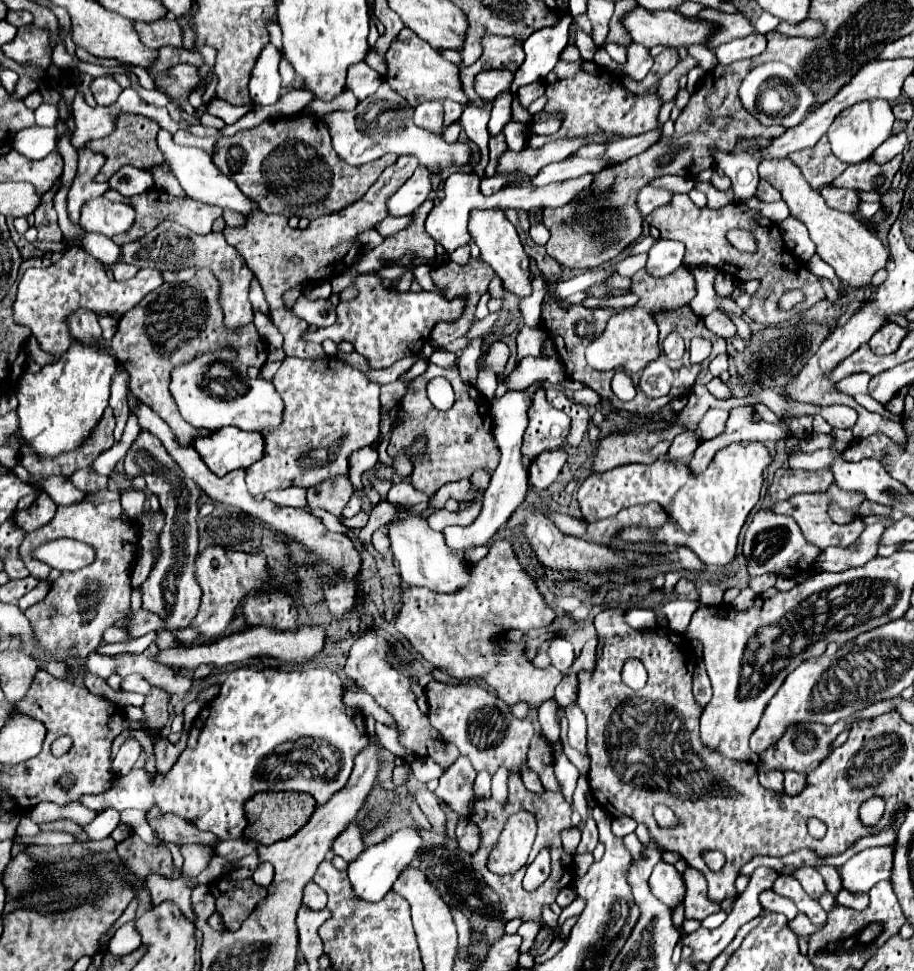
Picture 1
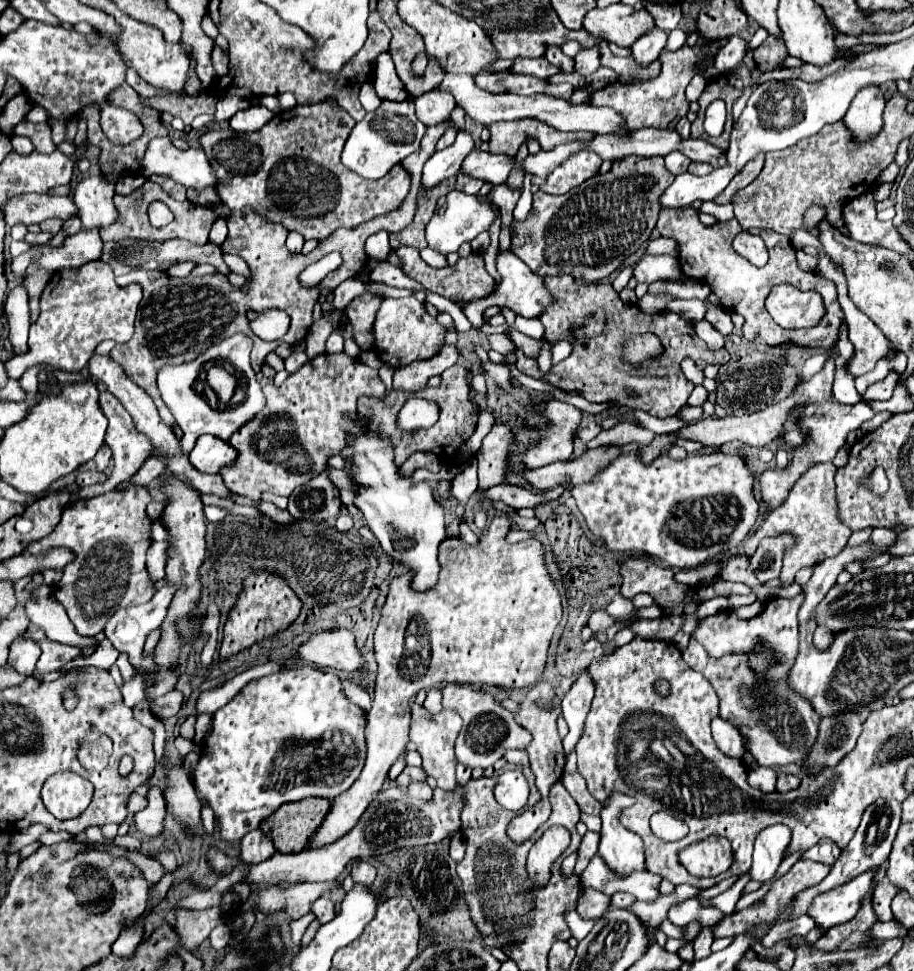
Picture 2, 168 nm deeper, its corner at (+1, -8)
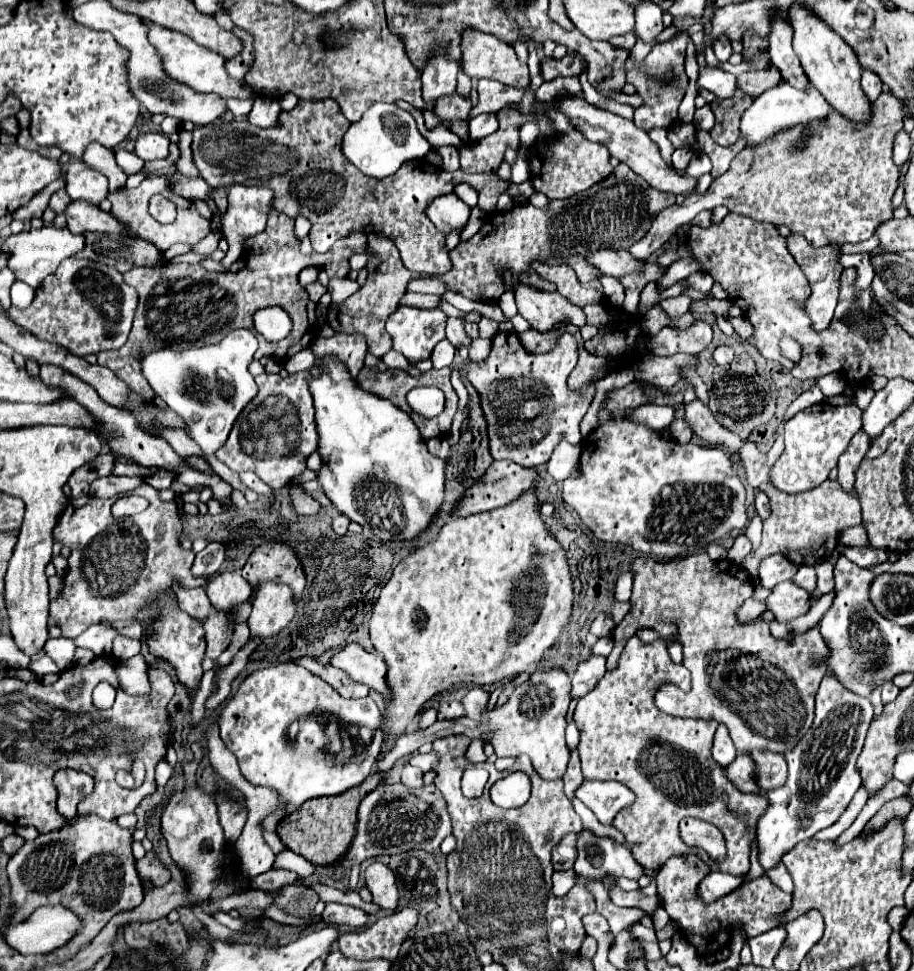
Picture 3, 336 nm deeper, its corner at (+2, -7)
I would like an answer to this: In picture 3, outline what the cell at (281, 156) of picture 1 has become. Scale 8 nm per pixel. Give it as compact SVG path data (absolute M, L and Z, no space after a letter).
M334 99L298 101L292 111L280 113L278 125L260 129L246 119L218 121L194 129L192 153L200 177L210 187L224 185L262 185L274 191L274 207L288 217L306 217L312 223L308 233L314 251L326 253L338 239L350 233L376 233L392 239L408 269L430 277L444 275L452 269L446 251L446 237L434 229L426 215L436 195L452 193L458 183L472 185L480 199L478 205L488 213L496 207L498 195L508 181L500 181L496 173L448 173L428 165L428 161L406 161L396 175L376 181L360 173L342 155L342 137L350 121L344 117Z

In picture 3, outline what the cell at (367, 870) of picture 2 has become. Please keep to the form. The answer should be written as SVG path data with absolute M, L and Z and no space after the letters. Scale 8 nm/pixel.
M372 863L364 871L366 887L372 893L372 903L384 909L396 909L398 905L398 889L394 873L384 863Z

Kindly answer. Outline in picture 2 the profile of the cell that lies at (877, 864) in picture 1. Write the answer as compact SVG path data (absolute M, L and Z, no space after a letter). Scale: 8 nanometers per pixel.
M873 870L853 878L847 884L841 884L825 894L819 894L813 900L813 906L807 910L807 916L815 920L815 928L823 934L843 922L849 922L861 906L861 898L873 890Z

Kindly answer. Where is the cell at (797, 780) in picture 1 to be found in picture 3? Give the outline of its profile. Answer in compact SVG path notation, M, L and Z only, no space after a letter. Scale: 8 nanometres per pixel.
M752 751L752 759L758 765L758 781L762 791L774 791L780 789L788 779L788 765L780 753L768 753L768 751Z

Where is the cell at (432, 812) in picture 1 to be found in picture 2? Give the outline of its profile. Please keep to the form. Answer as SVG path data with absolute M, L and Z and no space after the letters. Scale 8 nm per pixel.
M411 782L407 788L409 796L421 796L421 798L431 798L431 788L427 782Z

